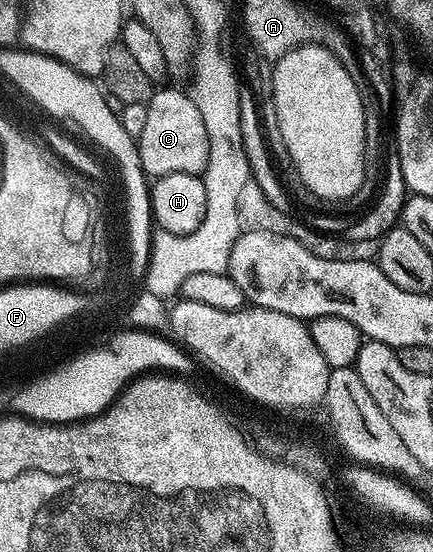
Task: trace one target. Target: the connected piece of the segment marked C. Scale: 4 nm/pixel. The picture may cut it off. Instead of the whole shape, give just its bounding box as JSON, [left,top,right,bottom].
[136,87,207,178]

